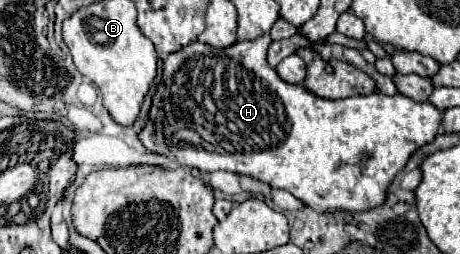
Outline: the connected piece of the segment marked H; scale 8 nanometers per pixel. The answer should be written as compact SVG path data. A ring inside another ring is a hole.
M261 35L253 41L237 41L235 45L227 47L227 49L213 49L211 45L205 43L191 43L189 47L171 53L165 61L163 61L163 77L159 83L159 89L153 97L153 107L149 113L149 123L145 125L145 129L141 131L141 141L143 145L151 151L151 153L159 153L159 155L173 155L177 157L177 161L181 165L187 167L195 167L201 171L233 171L239 175L249 175L253 179L259 179L263 183L267 183L273 189L285 189L291 195L295 195L299 201L303 201L307 207L315 209L317 213L335 213L335 211L369 211L373 207L379 207L385 201L387 189L391 185L391 181L395 179L395 175L407 165L409 157L423 145L431 143L435 139L435 135L439 133L439 123L441 123L441 111L431 105L431 103L415 103L413 99L397 93L393 97L381 95L381 93L371 93L371 95L355 95L355 97L345 97L345 99L337 99L337 101L329 101L329 99L321 99L313 93L309 93L303 85L291 85L285 83L275 69L271 69L267 65L267 47L271 43L269 35Z

